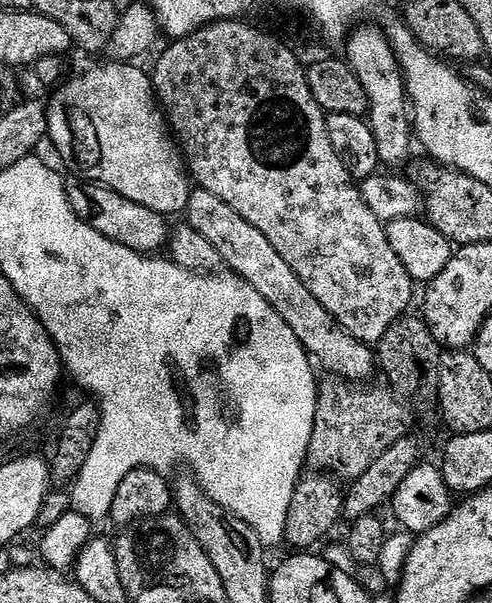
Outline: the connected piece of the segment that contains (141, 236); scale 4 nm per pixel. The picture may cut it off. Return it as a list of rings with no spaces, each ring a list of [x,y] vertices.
[[[78,180],[71,182],[67,188],[67,195],[73,204],[73,208],[79,215],[90,223],[95,230],[101,232],[107,238],[115,242],[125,244],[142,254],[154,255],[168,245],[169,225],[168,219],[158,214],[153,208],[147,208],[145,204],[137,204],[125,196],[118,194],[108,186],[101,186],[97,182]]]

